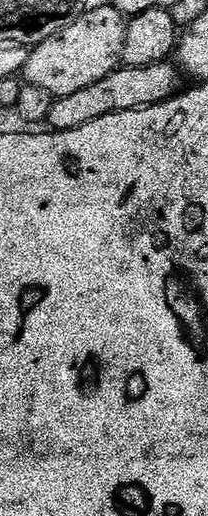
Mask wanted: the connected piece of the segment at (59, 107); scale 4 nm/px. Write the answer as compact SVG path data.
M171 62L140 68L120 66L105 78L101 78L101 82L93 82L93 86L77 90L77 94L58 97L53 110L49 110L46 127L56 132L77 130L77 126L85 126L85 122L93 122L93 118L105 118L105 114L146 108L149 104L161 104L180 91L179 76L181 77L180 69Z

